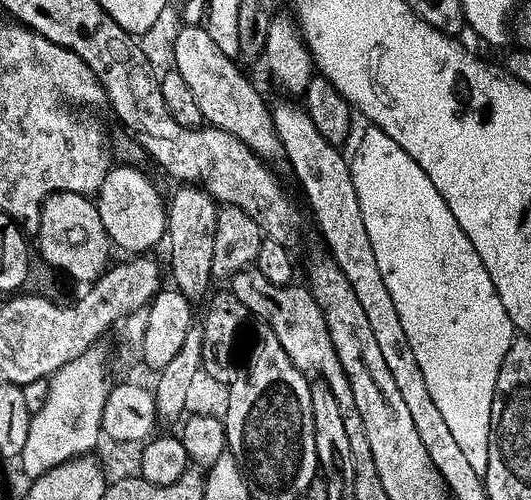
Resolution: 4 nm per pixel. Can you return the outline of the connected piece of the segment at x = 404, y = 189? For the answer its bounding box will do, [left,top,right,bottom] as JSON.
[351,125,515,476]

